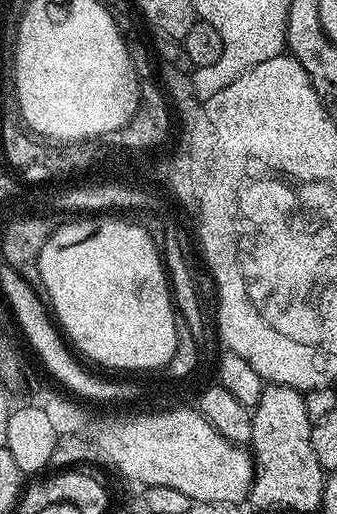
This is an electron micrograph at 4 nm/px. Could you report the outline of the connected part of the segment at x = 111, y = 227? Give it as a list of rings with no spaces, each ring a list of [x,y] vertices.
[[[106,217],[65,221],[49,237],[46,245],[42,245],[40,272],[44,282],[43,294],[50,304],[51,314],[67,342],[81,356],[84,354],[101,363],[105,369],[111,363],[120,363],[120,367],[131,373],[136,367],[164,363],[164,359],[172,355],[172,311],[168,311],[168,291],[164,291],[164,275],[160,275],[156,251],[152,251],[152,243],[148,243],[151,235],[144,235],[144,225],[139,222],[102,218]]]

